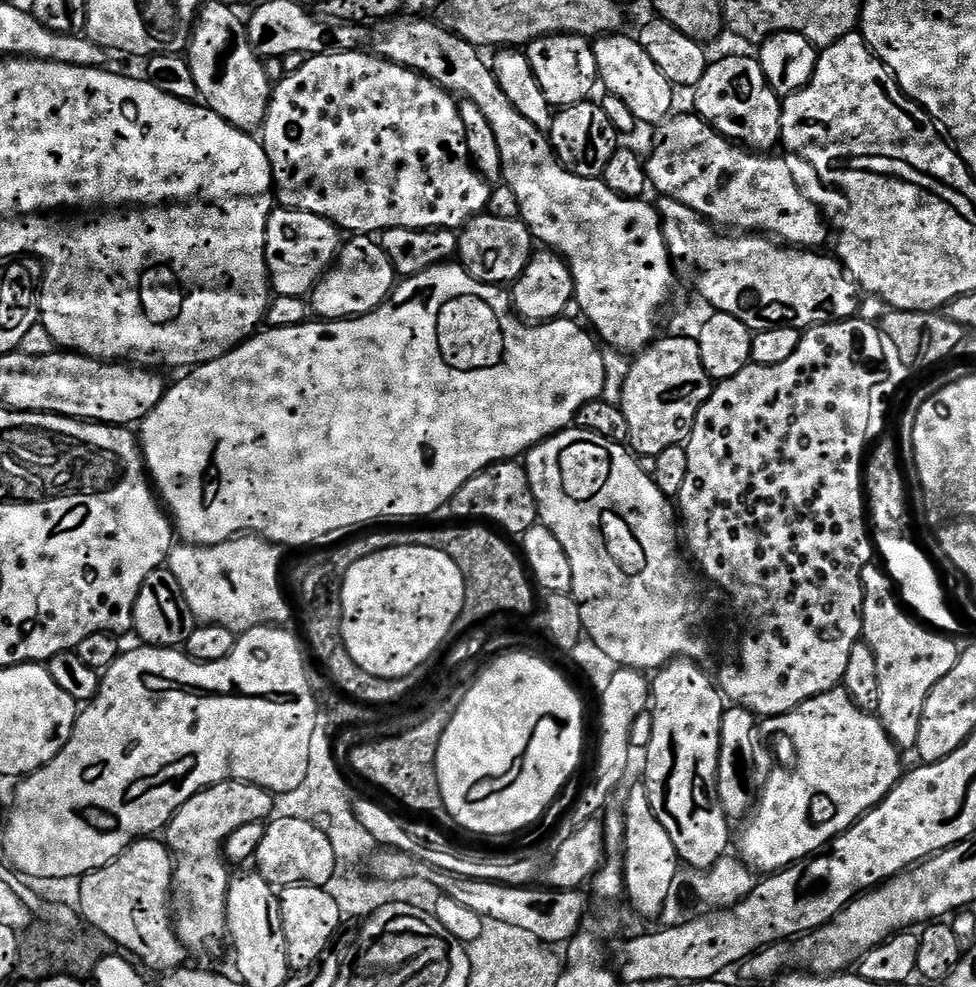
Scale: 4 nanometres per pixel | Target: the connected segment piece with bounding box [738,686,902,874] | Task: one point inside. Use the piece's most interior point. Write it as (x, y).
(836, 761)

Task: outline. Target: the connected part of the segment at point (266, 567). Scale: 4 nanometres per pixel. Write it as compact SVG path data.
M241 534L239 536L234 536L232 537L232 539L227 540L226 542L222 542L221 544L185 544L183 542L180 542L177 543L175 547L173 547L172 553L168 555L168 562L166 567L169 568L170 571L172 571L172 573L174 574L174 578L178 578L178 586L182 586L182 594L186 594L186 603L189 604L190 610L193 612L193 614L195 614L197 621L199 621L199 623L213 624L214 626L226 626L226 630L230 630L231 632L239 634L242 632L249 632L249 630L252 628L263 628L265 626L284 626L289 623L287 620L290 619L291 616L293 619L294 616L293 605L290 603L289 597L286 595L286 592L285 592L286 597L284 597L284 592L282 589L280 589L280 552L281 549L277 547L277 545L271 544L268 540L263 539L255 534Z

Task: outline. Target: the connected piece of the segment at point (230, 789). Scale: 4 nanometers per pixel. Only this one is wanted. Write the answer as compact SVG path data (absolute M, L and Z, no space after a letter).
M227 780L203 788L172 815L166 829L166 843L174 865L174 927L185 949L204 952L220 939L223 941L228 931L228 884L200 884L200 864L219 861L224 841L238 826L267 821L273 815L273 799L273 793L264 788L244 780Z

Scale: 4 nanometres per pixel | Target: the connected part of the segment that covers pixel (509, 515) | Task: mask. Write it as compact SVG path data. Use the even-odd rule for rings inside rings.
M516 462L491 464L486 470L470 478L470 482L466 482L466 486L462 486L458 494L454 494L450 512L460 516L456 518L479 518L505 533L523 534L533 528L538 523L536 499L528 481L527 471L521 465L519 468L518 465L519 463Z

